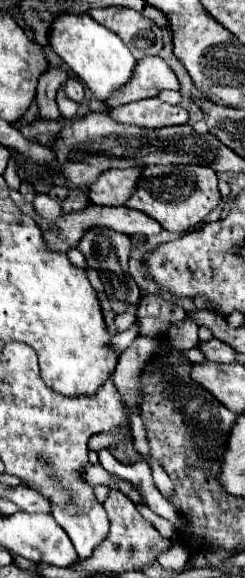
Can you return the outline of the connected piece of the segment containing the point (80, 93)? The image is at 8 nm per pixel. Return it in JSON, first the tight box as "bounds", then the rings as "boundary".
{"bounds":[62,78,84,102],"boundary":[[[68,78],[62,88],[64,88],[64,92],[66,92],[66,96],[70,100],[74,100],[74,102],[84,100],[84,86],[82,86],[82,82],[78,78]]]}

